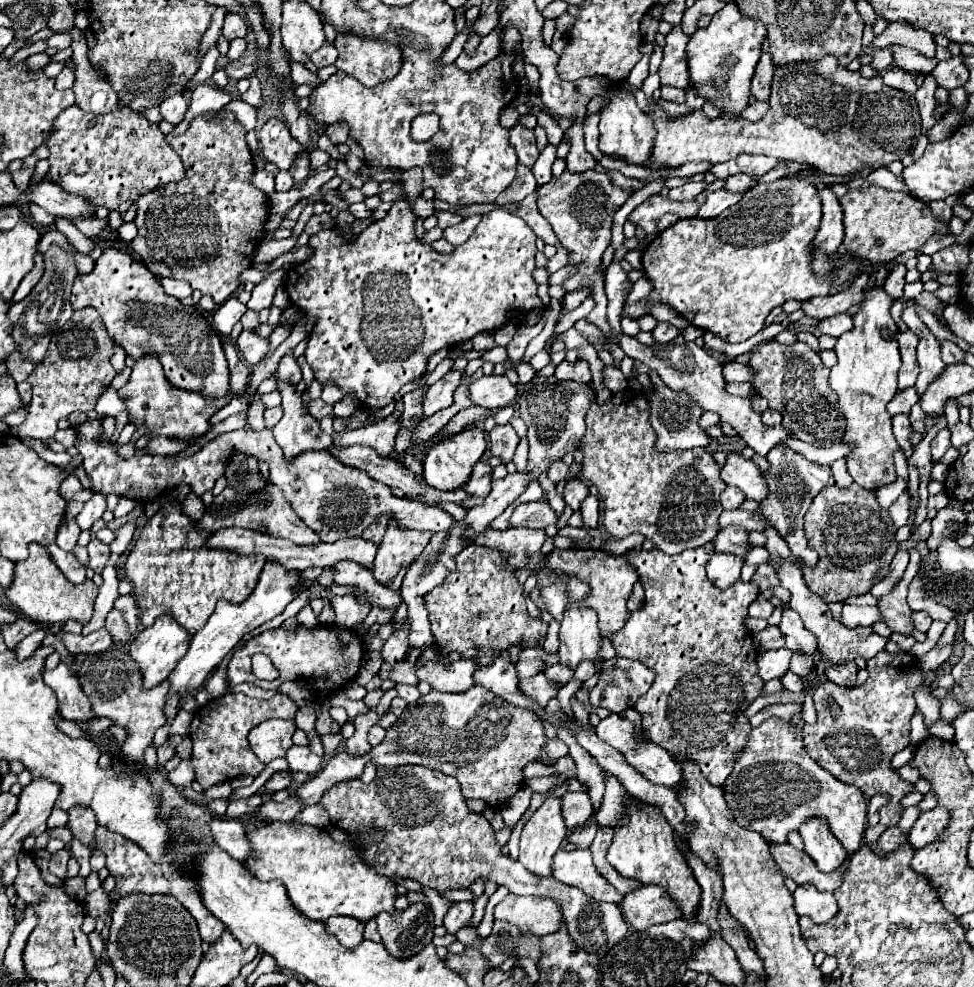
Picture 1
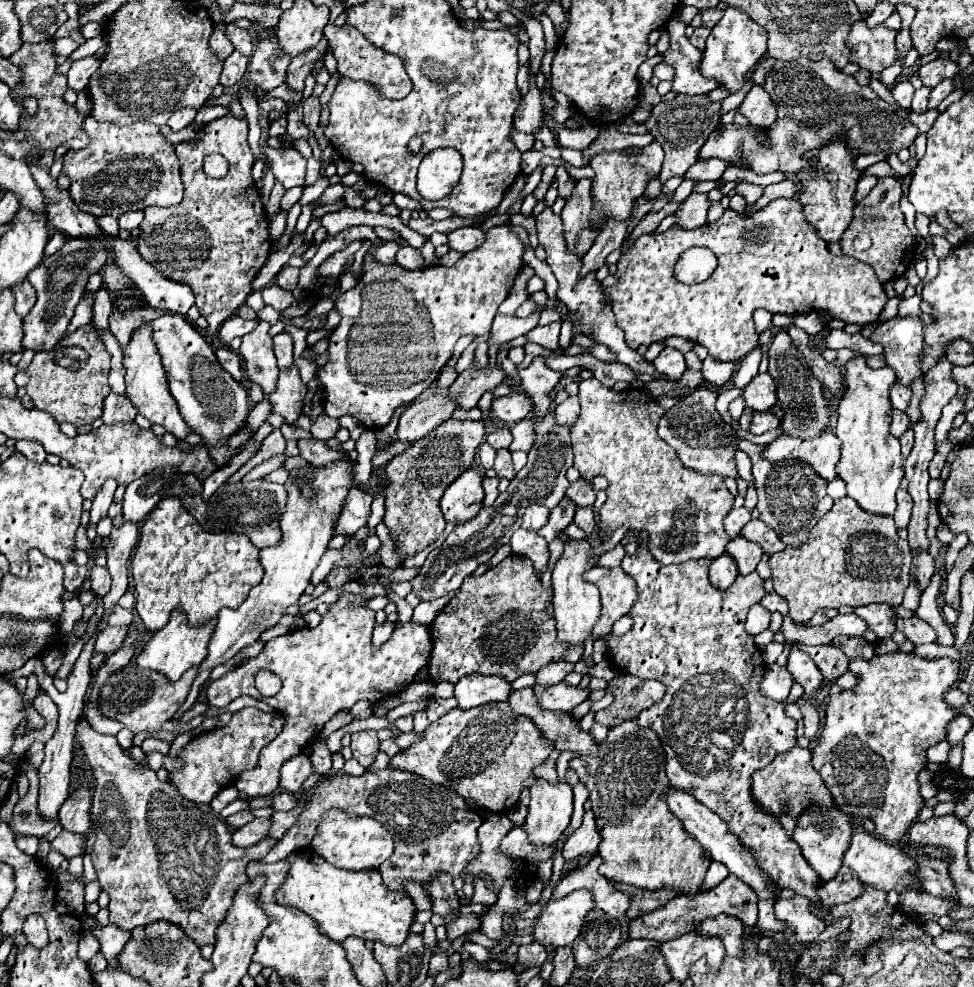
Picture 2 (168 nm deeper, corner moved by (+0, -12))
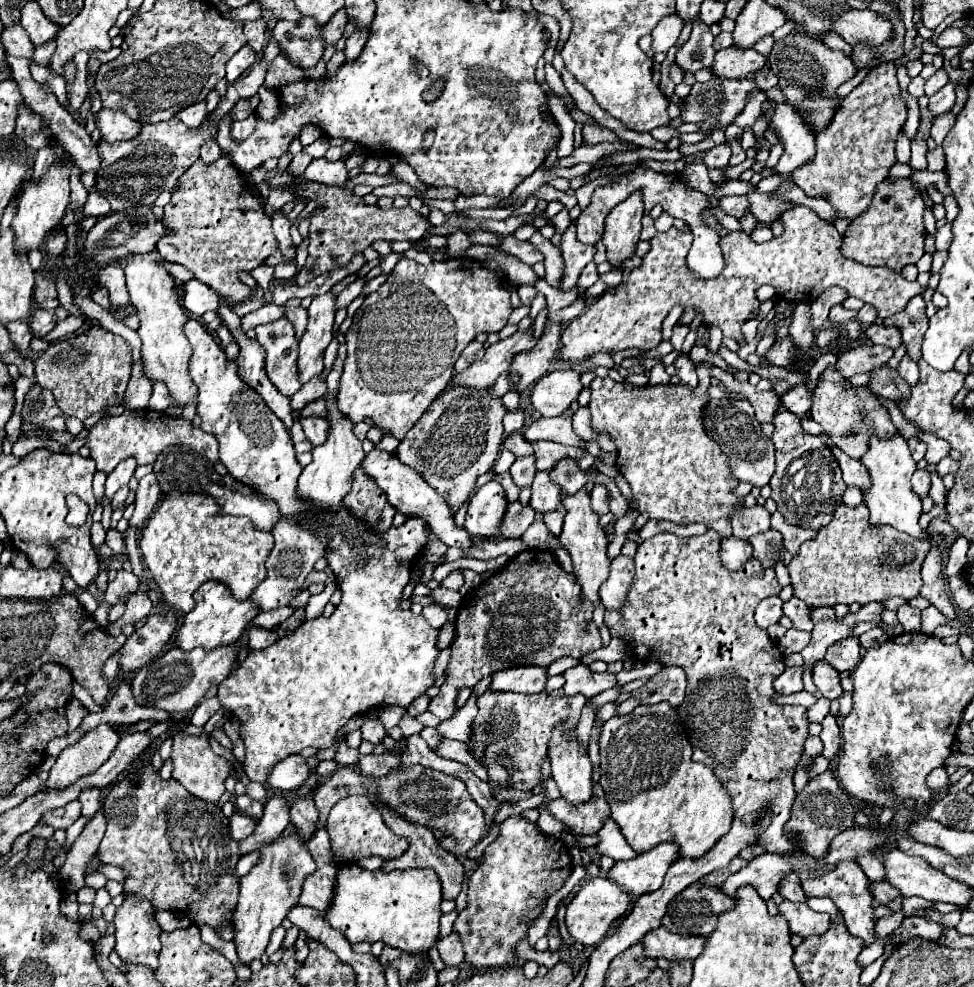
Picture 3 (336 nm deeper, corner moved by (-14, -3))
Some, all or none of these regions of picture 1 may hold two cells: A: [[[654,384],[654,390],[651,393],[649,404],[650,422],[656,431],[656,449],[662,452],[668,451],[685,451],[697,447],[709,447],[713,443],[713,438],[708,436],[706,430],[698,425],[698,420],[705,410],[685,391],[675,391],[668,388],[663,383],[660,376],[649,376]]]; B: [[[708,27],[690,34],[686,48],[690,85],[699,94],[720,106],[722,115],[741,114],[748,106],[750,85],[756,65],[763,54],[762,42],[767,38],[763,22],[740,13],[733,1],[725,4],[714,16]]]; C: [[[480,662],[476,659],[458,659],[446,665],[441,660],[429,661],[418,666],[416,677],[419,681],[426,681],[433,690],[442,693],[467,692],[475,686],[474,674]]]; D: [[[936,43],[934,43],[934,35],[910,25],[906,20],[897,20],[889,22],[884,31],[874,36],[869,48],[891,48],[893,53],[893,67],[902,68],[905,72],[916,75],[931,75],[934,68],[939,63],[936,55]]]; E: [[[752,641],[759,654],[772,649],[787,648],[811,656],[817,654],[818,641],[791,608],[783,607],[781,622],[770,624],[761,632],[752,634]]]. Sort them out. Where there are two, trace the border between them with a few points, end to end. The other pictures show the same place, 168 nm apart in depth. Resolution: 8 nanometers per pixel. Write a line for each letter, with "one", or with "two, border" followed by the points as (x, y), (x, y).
A: one
B: one
C: one
D: two, border (890, 47), (905, 46), (919, 51), (928, 57), (934, 57)
E: one

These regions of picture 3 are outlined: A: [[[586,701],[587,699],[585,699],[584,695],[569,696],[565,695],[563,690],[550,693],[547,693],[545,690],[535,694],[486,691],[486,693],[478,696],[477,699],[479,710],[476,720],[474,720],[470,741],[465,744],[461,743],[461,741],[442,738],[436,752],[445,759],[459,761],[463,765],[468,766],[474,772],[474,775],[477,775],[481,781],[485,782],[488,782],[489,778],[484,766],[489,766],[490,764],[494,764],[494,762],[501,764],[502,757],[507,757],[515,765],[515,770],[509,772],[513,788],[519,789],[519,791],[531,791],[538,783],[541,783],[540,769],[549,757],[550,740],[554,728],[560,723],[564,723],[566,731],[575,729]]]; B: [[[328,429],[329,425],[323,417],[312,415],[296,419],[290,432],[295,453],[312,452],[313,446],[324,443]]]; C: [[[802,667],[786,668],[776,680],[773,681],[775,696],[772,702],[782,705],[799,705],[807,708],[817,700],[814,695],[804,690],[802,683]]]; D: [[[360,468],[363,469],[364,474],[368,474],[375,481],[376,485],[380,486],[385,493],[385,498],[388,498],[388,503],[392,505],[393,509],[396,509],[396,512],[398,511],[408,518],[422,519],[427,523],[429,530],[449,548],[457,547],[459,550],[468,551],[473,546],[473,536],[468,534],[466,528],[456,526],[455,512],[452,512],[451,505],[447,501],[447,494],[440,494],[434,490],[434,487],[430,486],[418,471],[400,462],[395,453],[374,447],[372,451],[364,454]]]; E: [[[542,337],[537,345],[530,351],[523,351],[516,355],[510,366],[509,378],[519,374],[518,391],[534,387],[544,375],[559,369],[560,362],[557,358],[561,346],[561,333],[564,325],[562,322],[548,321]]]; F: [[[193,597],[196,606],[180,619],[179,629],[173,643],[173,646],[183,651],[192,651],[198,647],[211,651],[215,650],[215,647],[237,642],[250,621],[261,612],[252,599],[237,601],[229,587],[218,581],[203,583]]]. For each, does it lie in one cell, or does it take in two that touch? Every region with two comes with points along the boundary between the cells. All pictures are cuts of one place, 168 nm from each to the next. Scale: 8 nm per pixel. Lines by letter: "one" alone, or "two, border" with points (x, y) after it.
A: two, border (467, 744), (467, 750), (483, 766)
B: two, border (298, 419), (304, 435), (312, 446)
C: two, border (803, 690), (792, 693), (775, 693)
D: one
E: one
F: one

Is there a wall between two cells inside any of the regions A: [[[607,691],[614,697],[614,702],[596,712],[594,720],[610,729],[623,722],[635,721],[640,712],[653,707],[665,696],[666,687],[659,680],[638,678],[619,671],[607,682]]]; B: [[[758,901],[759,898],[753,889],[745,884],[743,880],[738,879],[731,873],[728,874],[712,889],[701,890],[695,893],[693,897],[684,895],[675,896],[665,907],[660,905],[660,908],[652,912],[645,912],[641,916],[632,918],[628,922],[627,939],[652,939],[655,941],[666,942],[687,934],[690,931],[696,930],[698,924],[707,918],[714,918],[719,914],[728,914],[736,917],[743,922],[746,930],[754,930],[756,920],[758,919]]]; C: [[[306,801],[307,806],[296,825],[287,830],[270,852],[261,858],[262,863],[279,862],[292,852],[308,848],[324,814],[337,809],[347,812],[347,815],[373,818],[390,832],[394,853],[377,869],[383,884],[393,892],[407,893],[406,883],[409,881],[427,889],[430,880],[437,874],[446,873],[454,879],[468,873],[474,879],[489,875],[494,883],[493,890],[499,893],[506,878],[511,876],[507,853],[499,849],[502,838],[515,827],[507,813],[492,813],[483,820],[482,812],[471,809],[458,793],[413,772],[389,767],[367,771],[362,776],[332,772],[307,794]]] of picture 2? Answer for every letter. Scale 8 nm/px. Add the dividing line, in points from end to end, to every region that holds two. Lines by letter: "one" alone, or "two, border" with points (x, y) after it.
A: one
B: one
C: two, border (483, 820), (477, 829), (477, 854), (466, 865), (466, 872)

